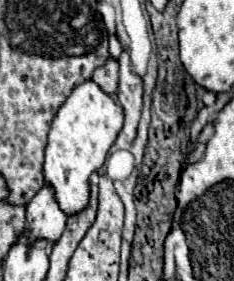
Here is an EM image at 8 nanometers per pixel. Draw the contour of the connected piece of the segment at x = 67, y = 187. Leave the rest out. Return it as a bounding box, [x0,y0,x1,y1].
[43,82,123,216]

